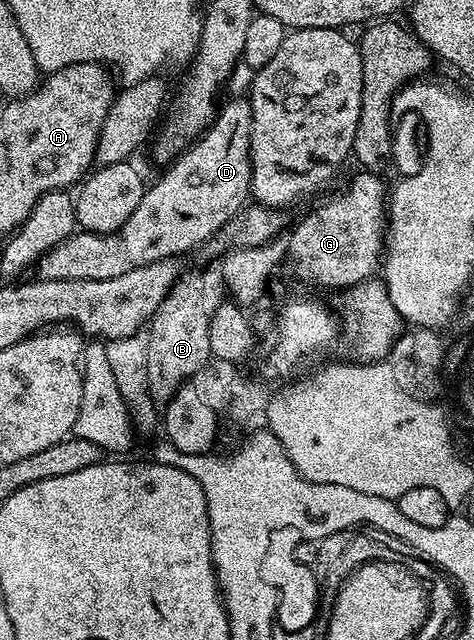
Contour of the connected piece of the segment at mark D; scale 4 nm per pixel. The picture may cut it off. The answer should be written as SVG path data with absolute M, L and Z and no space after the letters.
M235 96L230 99L232 102L224 101L218 107L215 118L211 121L211 125L203 131L202 135L190 143L170 163L171 166L155 183L148 185L141 196L141 204L137 204L137 208L133 211L133 216L129 216L129 220L125 220L125 224L121 224L121 228L112 234L88 234L86 232L76 232L71 237L64 240L61 244L57 244L47 254L42 254L37 263L39 269L38 277L42 280L113 280L113 276L125 276L125 272L133 272L133 268L141 268L145 264L153 264L157 260L165 260L166 258L178 259L179 254L187 254L190 250L198 248L202 242L207 242L215 233L222 231L232 218L236 217L242 211L243 207L248 205L251 198L251 129L253 128L253 112L251 111L251 103L246 97Z

